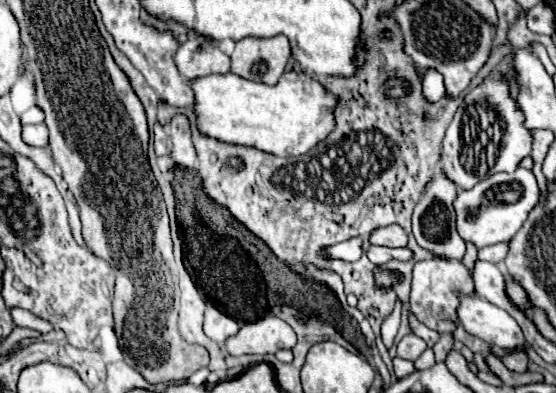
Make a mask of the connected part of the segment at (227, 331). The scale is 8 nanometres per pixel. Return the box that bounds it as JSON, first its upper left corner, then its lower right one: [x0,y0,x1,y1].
[204,303,240,343]

